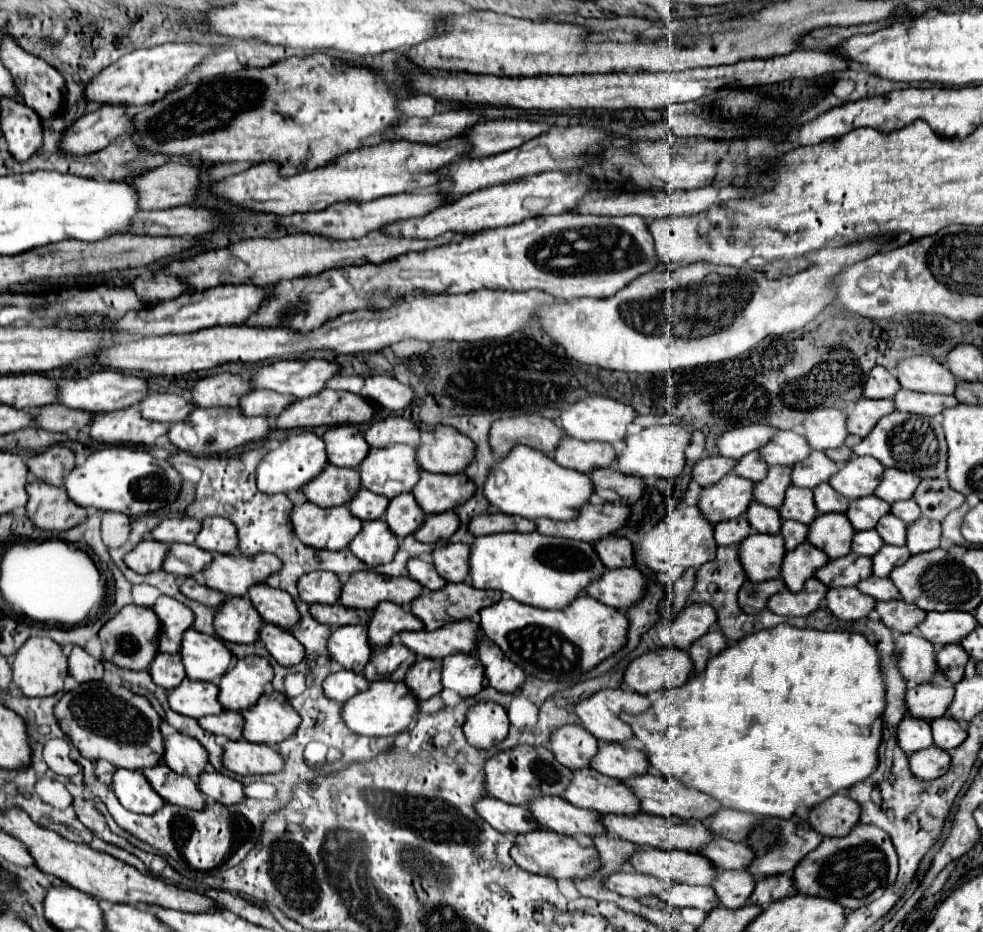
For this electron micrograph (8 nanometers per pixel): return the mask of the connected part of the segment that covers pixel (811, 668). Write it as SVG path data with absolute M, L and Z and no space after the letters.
M781 623L773 629L763 629L751 633L737 643L725 647L715 659L707 661L705 671L693 673L691 679L677 687L665 689L663 695L651 701L647 713L623 713L623 721L633 729L633 735L643 743L643 751L653 769L667 777L679 779L685 787L711 795L721 803L721 807L753 813L753 815L769 815L789 819L799 807L815 807L827 797L843 791L863 779L867 779L877 767L877 741L881 737L883 727L883 711L885 711L885 687L883 677L879 673L879 657L875 647L861 635L861 633L847 633L847 631L817 631L817 629L797 629L787 623Z

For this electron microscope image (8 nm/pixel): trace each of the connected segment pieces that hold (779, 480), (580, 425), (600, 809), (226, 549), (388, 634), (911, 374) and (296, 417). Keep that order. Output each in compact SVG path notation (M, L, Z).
M783 465L769 467L765 479L753 485L753 499L767 507L779 507L783 503L785 489L791 485L789 475L791 475L791 467L783 467Z
M587 397L587 399L581 399L573 405L569 405L567 409L561 411L561 417L559 417L559 423L563 427L563 431L569 435L569 437L575 437L575 439L581 439L581 441L607 441L607 443L615 443L615 441L621 441L627 433L627 425L635 419L635 411L633 407L629 405L623 405L615 399L609 399L609 397Z
M575 769L563 795L571 805L593 809L601 815L633 815L639 811L637 797L619 779L605 777L595 769Z
M205 517L195 545L209 553L233 553L237 549L237 529L225 517Z
M389 601L379 603L373 609L371 619L367 623L369 643L375 649L389 645L389 639L401 631L421 631L421 629L423 629L423 623L415 615L411 615L403 607Z
M915 355L911 359L901 359L895 367L895 377L903 389L921 393L943 393L953 395L957 379L947 371L945 365L937 363L929 355Z
M323 389L317 395L311 395L307 399L297 399L289 407L285 407L277 417L275 425L277 429L295 429L295 427L319 427L319 425L357 425L365 423L373 417L375 407L371 401L363 399L361 395L349 393L349 391L333 391L333 389Z

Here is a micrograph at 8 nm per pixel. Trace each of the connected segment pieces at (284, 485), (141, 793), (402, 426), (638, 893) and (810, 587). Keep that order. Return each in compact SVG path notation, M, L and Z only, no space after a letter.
M313 431L289 435L285 441L281 441L281 445L275 451L269 451L257 465L257 487L267 495L301 489L307 481L319 475L325 465L327 465L327 455L323 439L319 439Z
M117 769L113 773L113 793L119 803L133 813L155 813L165 803L155 791L151 791L143 773L131 769Z
M393 415L371 423L363 437L369 447L389 447L395 443L405 443L411 447L419 445L419 429L411 421Z
M619 871L603 879L603 885L609 891L615 891L625 897L645 897L645 895L657 895L659 891L667 889L671 883L663 883L651 875L641 875L633 871Z
M811 577L805 581L803 591L793 593L793 591L785 589L781 593L775 593L767 601L767 607L769 607L769 611L773 611L777 615L793 615L793 617L809 615L815 609L819 609L821 601L825 599L825 593L827 593L827 587L819 579Z

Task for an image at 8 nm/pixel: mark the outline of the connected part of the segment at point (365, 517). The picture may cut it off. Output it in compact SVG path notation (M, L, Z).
M359 489L347 503L347 509L351 515L355 515L361 521L371 521L371 519L381 519L383 511L387 509L389 499L383 499L381 495L375 495L367 489Z

